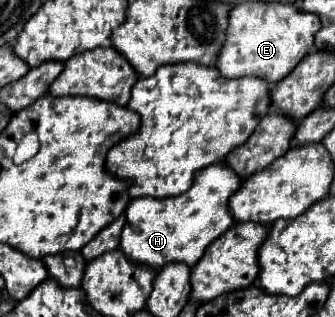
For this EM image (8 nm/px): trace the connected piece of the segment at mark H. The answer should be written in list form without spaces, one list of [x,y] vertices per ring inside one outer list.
[[[217,162],[197,172],[193,186],[173,198],[135,198],[127,206],[127,224],[121,234],[121,250],[127,258],[143,262],[151,268],[163,268],[171,262],[197,264],[205,248],[235,224],[229,212],[229,198],[241,188],[239,174],[229,170],[225,162]]]

